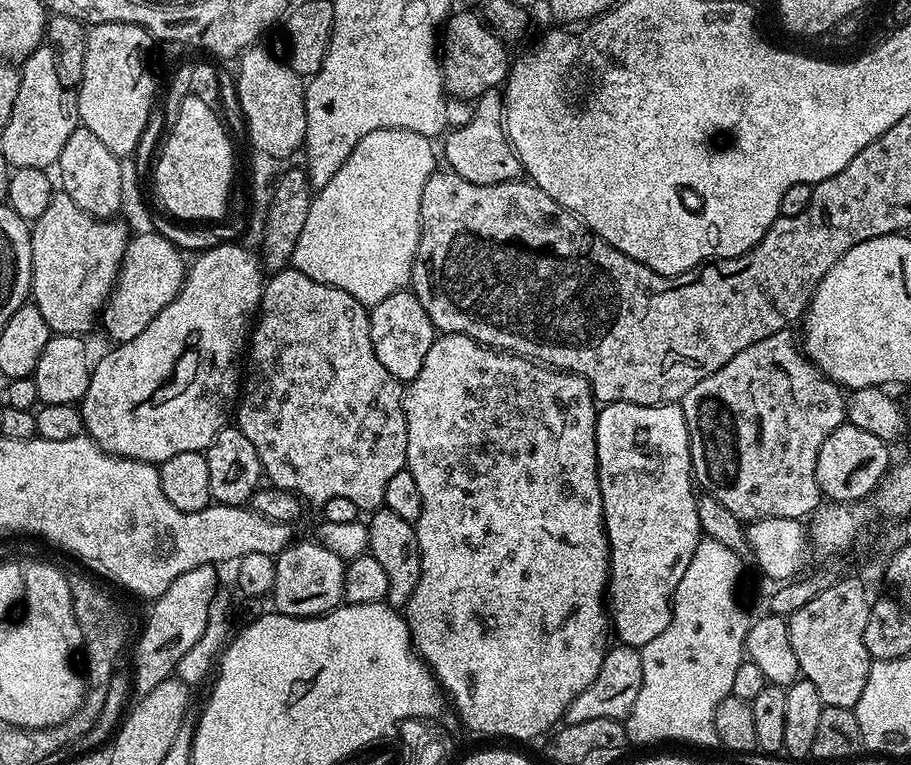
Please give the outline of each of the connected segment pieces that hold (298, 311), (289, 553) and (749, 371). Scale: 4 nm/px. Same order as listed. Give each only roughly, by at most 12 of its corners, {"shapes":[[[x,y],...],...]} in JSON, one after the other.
{"shapes":[[[271,273],[235,427],[322,506],[405,471],[370,312]],[[319,539],[275,557],[275,611],[319,618],[344,600],[346,562]],[[776,332],[682,401],[695,483],[745,522],[821,507],[845,389]]]}

